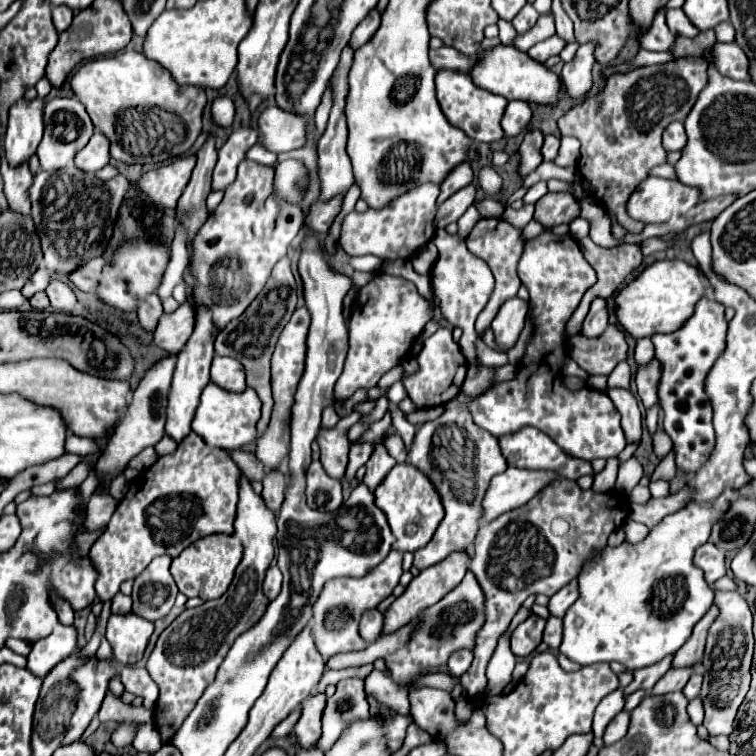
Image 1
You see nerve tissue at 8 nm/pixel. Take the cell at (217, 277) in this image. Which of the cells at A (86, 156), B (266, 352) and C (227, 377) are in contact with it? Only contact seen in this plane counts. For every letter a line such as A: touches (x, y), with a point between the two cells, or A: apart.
A: apart
B: touches (255, 297)
C: apart

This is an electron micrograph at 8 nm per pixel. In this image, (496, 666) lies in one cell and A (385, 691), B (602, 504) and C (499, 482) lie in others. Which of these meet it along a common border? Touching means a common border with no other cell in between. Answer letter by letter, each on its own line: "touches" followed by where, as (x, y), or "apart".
A: apart
B: touches (489, 661)
C: apart

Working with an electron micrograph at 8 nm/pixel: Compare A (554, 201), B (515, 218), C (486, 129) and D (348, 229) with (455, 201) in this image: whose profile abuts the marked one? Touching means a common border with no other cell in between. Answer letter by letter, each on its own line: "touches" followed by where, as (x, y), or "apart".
A: apart
B: apart
C: apart
D: touches (435, 217)

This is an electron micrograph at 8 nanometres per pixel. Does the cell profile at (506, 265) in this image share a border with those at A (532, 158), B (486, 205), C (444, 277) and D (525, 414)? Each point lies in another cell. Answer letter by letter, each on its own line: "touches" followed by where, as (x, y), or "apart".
A: apart
B: touches (492, 217)
C: touches (493, 287)
D: touches (517, 263)

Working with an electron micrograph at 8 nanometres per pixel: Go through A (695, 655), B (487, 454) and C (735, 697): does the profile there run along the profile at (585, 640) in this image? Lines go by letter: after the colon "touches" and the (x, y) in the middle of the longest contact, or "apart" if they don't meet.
A: touches (691, 632)
B: apart
C: touches (713, 596)

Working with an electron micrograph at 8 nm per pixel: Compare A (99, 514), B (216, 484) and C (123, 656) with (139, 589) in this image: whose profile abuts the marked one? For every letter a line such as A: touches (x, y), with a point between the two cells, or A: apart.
A: apart
B: touches (151, 560)
C: touches (142, 617)

